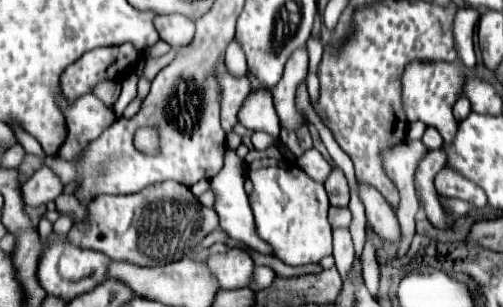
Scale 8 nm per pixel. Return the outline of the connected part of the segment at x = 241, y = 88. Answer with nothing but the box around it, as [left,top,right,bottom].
[220,65,250,133]

